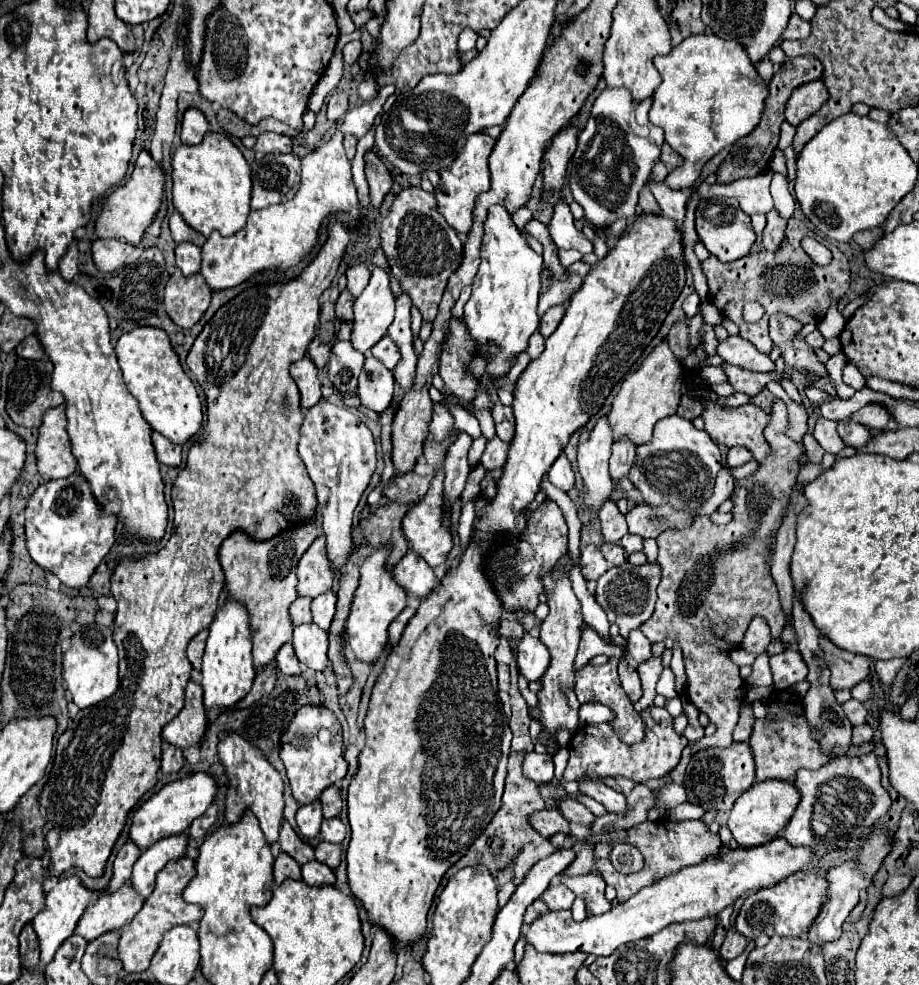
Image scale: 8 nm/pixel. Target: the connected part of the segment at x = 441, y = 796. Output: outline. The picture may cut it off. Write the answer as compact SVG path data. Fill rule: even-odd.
M639 212L631 230L623 232L571 296L565 316L545 340L541 356L531 360L517 378L511 404L515 434L509 442L503 474L497 480L497 494L475 520L471 542L463 550L459 564L449 568L439 588L423 598L373 686L363 726L365 746L359 754L359 770L349 784L347 798L351 824L347 874L349 888L363 902L371 922L387 928L395 936L399 950L415 944L425 932L427 912L443 874L467 852L475 836L481 836L501 806L511 730L497 694L493 654L501 642L497 628L503 608L485 574L487 554L499 536L517 538L527 528L527 506L539 492L543 476L563 452L571 434L601 410L613 386L623 380L643 354L643 348L655 338L683 286L685 260L677 222L661 212Z

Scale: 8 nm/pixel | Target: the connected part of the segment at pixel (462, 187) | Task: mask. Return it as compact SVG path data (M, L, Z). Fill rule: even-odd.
M481 132L471 134L463 148L453 158L453 164L439 172L439 188L435 188L435 200L437 200L437 212L447 220L451 228L455 228L457 234L467 234L471 230L471 208L475 204L475 196L479 192L487 192L491 188L491 176L487 168L487 156L491 154L491 148L495 146L495 138L485 136Z

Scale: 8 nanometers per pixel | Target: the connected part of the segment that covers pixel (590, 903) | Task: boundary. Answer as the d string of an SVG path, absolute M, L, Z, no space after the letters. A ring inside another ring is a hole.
M597 870L581 876L561 874L561 882L573 890L575 896L581 896L593 914L605 914L611 908L611 902L605 898L605 880Z

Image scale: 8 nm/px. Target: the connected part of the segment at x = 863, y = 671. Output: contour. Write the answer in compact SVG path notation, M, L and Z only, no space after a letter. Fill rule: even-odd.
M819 636L819 646L825 654L827 668L831 670L829 680L831 680L833 690L853 688L855 684L859 684L861 680L867 678L869 664L871 664L867 656L835 648L835 644L825 636Z

